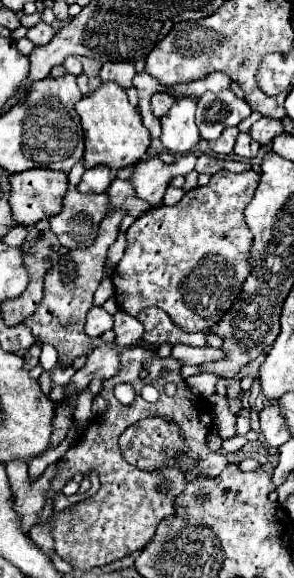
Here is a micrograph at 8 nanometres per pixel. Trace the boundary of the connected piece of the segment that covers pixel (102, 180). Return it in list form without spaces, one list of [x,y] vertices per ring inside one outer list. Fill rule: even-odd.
[[[97,165],[93,169],[87,169],[81,183],[77,185],[77,189],[81,193],[105,193],[107,187],[111,185],[113,177],[111,177],[111,169],[105,165]]]

